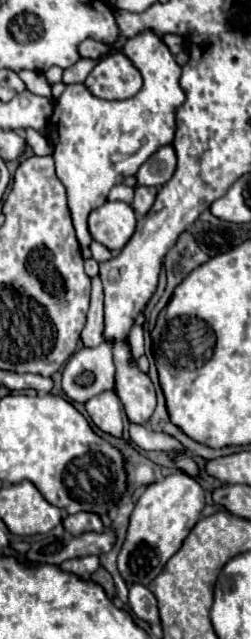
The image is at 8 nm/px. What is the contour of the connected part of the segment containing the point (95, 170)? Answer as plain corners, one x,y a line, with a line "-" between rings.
152,31
140,33
126,41
122,53
132,59
144,79
142,89
134,97
106,101
92,95
83,83
67,85
48,121
48,139
54,145
56,175
66,187
76,237
84,251
92,241
86,223
90,211
104,205
108,191
122,183
124,177
134,175
158,147
172,143
176,109
186,101
186,95
178,85
182,69
160,37

